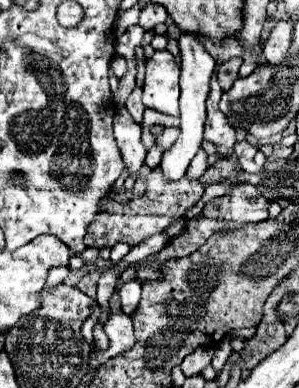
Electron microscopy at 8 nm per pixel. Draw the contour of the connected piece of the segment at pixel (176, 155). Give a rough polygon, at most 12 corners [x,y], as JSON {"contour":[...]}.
{"contour":[[180,35],[180,137],[162,157],[180,179],[202,143],[214,57]]}

